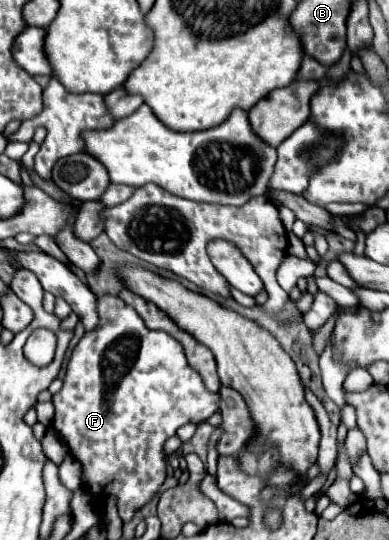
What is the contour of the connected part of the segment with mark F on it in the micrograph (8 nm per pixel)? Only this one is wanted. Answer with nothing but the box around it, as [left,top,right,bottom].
[53,295,219,523]

